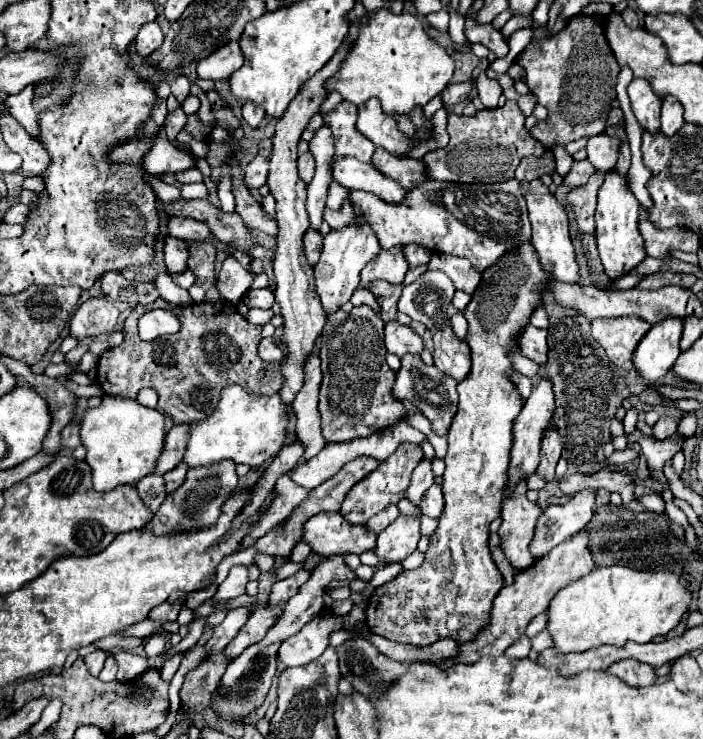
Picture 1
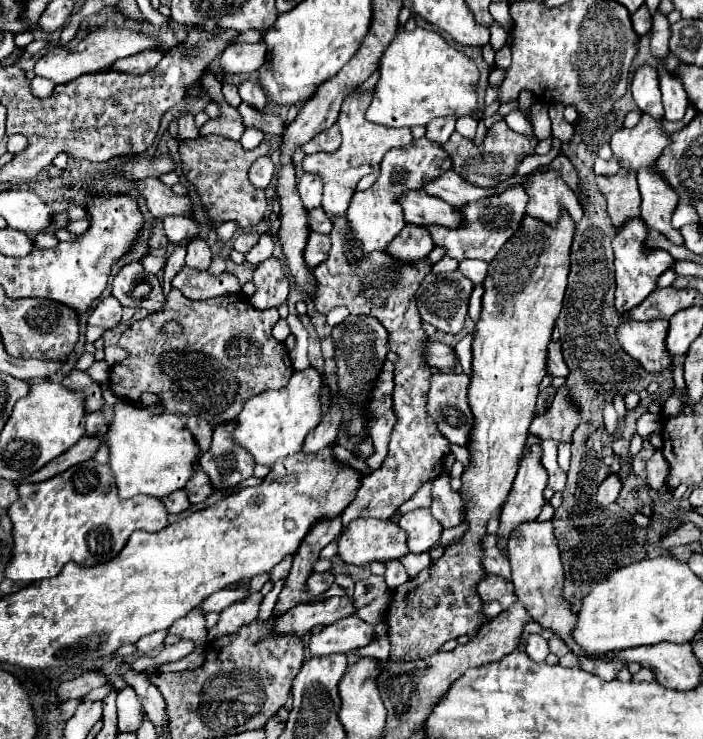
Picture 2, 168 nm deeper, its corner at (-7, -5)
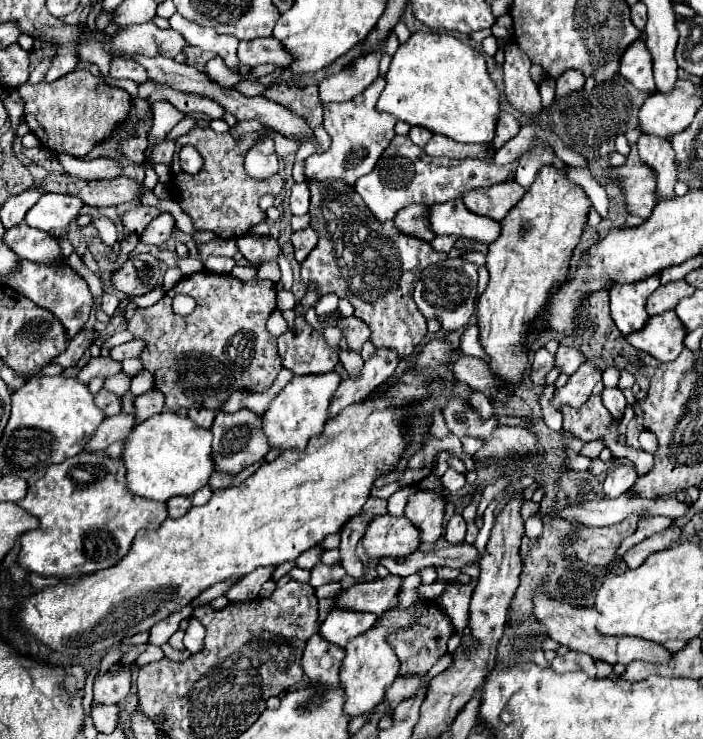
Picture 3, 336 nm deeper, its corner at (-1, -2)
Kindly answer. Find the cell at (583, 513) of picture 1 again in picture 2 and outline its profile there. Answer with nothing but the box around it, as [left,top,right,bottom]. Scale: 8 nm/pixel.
[595,474,623,506]

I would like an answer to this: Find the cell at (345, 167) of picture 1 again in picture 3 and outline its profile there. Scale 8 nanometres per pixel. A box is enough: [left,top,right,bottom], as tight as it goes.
[425,199,501,243]

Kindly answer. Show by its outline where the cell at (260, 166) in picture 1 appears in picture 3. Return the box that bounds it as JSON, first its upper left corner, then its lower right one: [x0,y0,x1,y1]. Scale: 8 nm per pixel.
[245,131,279,181]

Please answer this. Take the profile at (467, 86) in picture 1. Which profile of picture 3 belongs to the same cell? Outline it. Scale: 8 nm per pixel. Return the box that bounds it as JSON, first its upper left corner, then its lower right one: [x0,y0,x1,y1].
[409,127,433,147]

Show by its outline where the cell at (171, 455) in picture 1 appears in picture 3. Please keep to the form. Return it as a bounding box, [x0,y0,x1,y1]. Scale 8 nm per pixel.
[189,411,215,429]

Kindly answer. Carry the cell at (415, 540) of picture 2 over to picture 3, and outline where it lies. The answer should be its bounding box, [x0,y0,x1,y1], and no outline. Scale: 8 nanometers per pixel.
[405,491,445,543]

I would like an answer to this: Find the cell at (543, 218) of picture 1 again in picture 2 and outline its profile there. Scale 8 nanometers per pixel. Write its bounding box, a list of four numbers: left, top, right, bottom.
[523,166,583,224]

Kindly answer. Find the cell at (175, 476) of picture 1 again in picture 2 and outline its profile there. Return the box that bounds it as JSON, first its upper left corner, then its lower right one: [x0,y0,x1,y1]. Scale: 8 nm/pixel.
[185,466,215,504]

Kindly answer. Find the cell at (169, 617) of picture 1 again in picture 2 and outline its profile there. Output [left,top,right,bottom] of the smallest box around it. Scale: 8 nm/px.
[203,584,249,612]

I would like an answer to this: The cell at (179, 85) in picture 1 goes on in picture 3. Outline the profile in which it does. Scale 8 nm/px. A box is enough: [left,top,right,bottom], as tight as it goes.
[151,139,175,167]

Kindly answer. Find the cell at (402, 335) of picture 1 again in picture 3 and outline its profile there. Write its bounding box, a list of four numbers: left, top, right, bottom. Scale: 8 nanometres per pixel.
[453,355,501,397]

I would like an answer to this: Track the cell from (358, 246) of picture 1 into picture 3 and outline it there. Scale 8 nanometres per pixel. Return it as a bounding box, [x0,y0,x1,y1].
[355,135,517,223]

